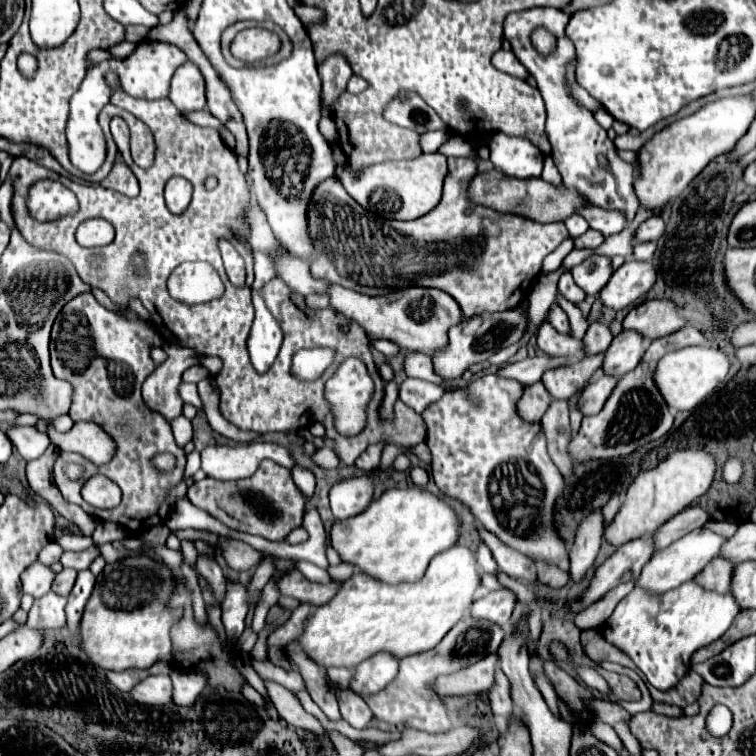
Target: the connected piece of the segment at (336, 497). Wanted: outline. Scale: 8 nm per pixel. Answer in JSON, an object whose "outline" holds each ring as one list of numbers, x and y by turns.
{"outline":[[367,476,335,484,329,492,331,512,335,520,347,520,363,512,371,502,371,494,373,494,373,482]]}

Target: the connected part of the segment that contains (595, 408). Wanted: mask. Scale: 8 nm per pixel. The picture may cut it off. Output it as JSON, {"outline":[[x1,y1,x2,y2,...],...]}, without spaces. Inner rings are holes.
{"outline":[[603,374,601,378,589,382,589,386,583,390,583,396,579,400,579,410,585,416,597,414,605,406,609,392,613,392,613,386,617,386,617,382,619,376,609,376,609,374]]}

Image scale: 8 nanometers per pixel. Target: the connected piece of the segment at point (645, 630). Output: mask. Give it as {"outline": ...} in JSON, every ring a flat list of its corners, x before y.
{"outline":[[695,580,665,594,653,594,639,586,631,590,615,608,601,634,623,650,643,672,647,682,659,690,669,690,689,670,693,652,721,638,741,612,733,594,717,594,697,586]]}

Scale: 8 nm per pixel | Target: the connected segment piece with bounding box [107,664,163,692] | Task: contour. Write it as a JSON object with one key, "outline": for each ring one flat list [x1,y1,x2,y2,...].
{"outline":[[155,664,155,666,151,666,149,670,131,668,131,670,123,670,123,672,107,672,107,680,109,680,111,684,115,684,115,686,117,686,119,690,123,690,123,692,131,692,137,682,141,682,141,680,147,678,149,674,157,674,157,672,163,672,163,664]]}

